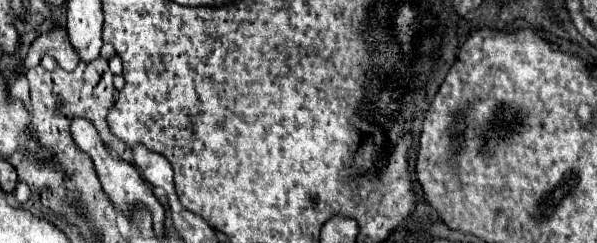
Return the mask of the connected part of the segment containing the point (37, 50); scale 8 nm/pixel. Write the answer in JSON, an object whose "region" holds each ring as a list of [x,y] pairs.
{"region":[[[52,27],[50,31],[46,33],[40,33],[34,43],[30,45],[26,57],[22,59],[20,67],[16,69],[16,73],[22,73],[24,69],[30,69],[30,67],[36,67],[40,65],[40,59],[44,55],[52,55],[58,65],[66,71],[74,71],[74,67],[78,67],[80,59],[78,59],[78,51],[74,51],[72,43],[70,43],[70,37],[68,37],[68,31],[64,27]]]}

